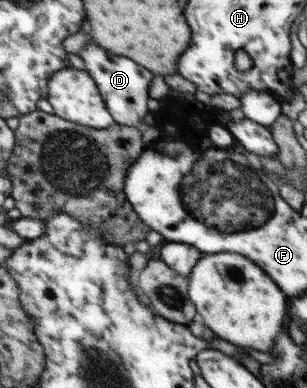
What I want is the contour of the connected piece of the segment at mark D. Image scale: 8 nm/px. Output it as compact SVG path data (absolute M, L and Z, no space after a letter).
M91 41L83 47L83 50L78 55L85 62L87 73L91 76L91 79L95 80L106 108L116 121L116 124L142 131L144 127L143 119L148 112L147 101L150 98L147 87L149 87L149 83L153 79L153 73L147 71L141 65L135 65L131 59L117 57L117 55L111 55L111 53L99 49Z

